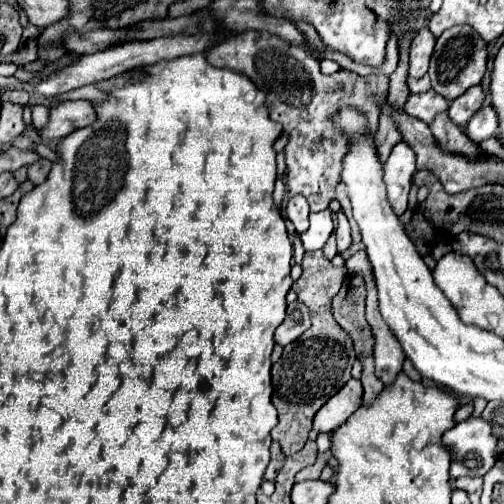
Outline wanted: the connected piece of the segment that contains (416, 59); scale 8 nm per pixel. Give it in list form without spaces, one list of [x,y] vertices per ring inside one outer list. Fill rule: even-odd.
[[[422,27],[416,37],[412,39],[412,45],[410,45],[410,77],[424,77],[426,71],[428,71],[428,63],[430,63],[430,57],[432,57],[432,51],[434,51],[434,43],[436,43],[436,37],[430,33],[430,29]]]

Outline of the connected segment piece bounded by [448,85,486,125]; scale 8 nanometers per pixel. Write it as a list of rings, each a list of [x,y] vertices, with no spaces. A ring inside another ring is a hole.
[[[480,85],[468,89],[464,95],[460,95],[458,99],[452,101],[450,109],[448,109],[448,115],[450,119],[456,123],[456,125],[466,125],[468,119],[482,107],[482,101],[484,101],[484,91]]]

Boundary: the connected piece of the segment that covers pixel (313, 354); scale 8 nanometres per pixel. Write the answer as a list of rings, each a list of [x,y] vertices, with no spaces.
[[[312,251],[304,255],[302,277],[292,285],[298,299],[310,309],[312,327],[294,343],[284,347],[280,361],[272,365],[272,405],[278,409],[278,425],[272,429],[272,439],[280,443],[284,455],[300,451],[308,441],[312,429],[312,419],[316,411],[338,393],[346,381],[352,377],[352,365],[356,359],[352,339],[340,325],[336,325],[330,307],[332,297],[340,291],[340,285],[348,273],[346,267],[334,267],[322,251]]]

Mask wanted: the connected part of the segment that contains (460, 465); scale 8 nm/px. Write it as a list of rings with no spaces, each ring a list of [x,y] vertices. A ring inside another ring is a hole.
[[[470,417],[444,433],[444,443],[452,445],[450,475],[484,477],[498,461],[498,437],[482,417]]]

